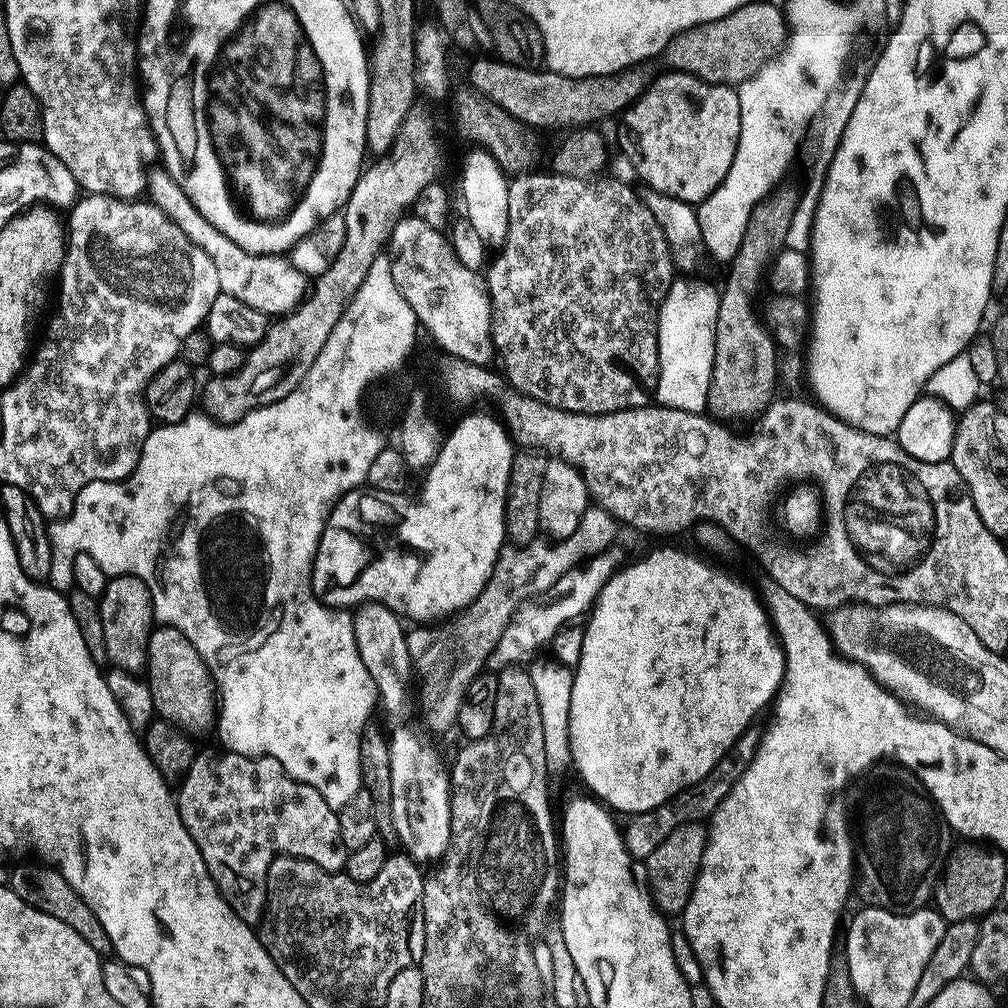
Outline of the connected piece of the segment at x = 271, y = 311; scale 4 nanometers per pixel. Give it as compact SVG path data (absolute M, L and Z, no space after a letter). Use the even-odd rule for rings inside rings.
M162 170L158 174L153 173L148 192L151 203L158 205L182 230L182 234L190 238L192 244L202 246L202 250L210 254L210 262L214 262L214 270L218 270L221 292L238 298L238 302L246 302L246 306L254 306L254 310L264 313L269 318L278 318L293 311L304 299L310 286L309 277L298 271L281 255L255 256L253 252L242 250L238 242L232 242L226 234L222 234L222 230L218 230L218 226L208 222L198 212L198 206L194 206L194 202L186 198L182 186L174 182L169 172Z

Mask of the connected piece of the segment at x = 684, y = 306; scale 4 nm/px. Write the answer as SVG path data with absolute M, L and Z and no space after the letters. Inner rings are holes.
M673 279L660 307L658 322L660 376L654 396L659 405L695 413L705 411L714 366L714 330L719 305L720 292L710 285Z

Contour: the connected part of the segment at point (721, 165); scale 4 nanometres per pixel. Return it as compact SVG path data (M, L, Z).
M675 70L665 71L665 76L660 76L651 81L645 88L643 94L632 101L627 108L623 109L622 115L619 117L620 124L624 129L620 132L620 144L624 148L628 148L628 160L632 164L636 164L636 172L641 176L643 183L660 192L663 195L669 195L670 198L680 199L684 203L693 206L699 204L712 195L712 191L719 186L726 178L726 174L730 170L730 166L734 162L734 154L738 146L738 134L742 126L742 118L740 117L740 94L735 87L726 84L708 84L705 80L700 80L696 76L691 76L688 72L678 72Z

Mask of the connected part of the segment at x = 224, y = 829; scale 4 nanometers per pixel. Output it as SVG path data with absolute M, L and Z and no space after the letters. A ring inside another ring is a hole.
M197 751L187 772L179 781L180 792L175 793L176 809L182 822L194 838L210 878L218 886L222 898L231 903L236 916L250 925L259 925L264 918L264 895L268 889L268 867L278 856L299 856L314 862L322 870L338 872L348 861L349 850L342 842L342 830L337 809L332 808L314 790L289 776L288 771L269 756L243 756L237 752Z

